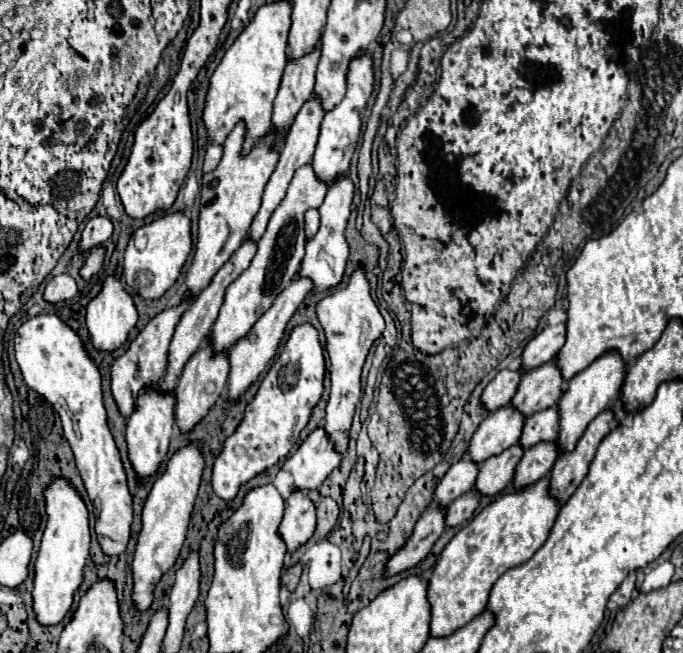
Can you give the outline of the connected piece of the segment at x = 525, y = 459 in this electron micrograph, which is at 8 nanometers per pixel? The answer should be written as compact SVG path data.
M540 442L534 448L528 448L516 466L514 472L514 488L526 488L544 476L548 476L554 460L558 458L558 448L554 442Z

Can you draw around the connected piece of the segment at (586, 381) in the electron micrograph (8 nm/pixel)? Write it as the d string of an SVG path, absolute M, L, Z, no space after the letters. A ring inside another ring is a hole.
M608 352L594 360L586 370L576 374L572 380L568 380L560 400L558 400L558 412L560 412L560 432L558 432L558 448L562 452L572 452L580 436L584 434L586 426L610 404L616 400L620 386L624 382L624 362L616 352Z

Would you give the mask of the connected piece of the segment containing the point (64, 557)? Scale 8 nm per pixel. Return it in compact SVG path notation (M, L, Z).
M58 476L56 480L52 480L52 484L46 486L44 500L46 500L48 522L36 558L32 598L40 624L56 624L70 610L74 592L82 584L82 570L90 548L90 524L88 524L88 508L82 496L62 476Z

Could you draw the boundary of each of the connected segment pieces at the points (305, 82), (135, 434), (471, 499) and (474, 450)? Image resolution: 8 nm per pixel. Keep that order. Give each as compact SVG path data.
M316 44L308 56L300 56L300 60L288 60L278 96L274 100L274 126L288 130L300 106L312 96L316 82L316 60L320 60L320 44Z
M152 384L152 388L140 390L140 396L134 404L134 412L128 418L128 430L126 430L130 462L140 478L148 478L150 474L154 474L166 458L174 426L174 408L176 408L174 392L172 396L160 396L160 392L156 392L156 384Z
M476 490L456 498L448 508L446 508L446 526L448 528L454 528L454 526L460 526L464 524L466 520L472 518L476 506L480 502L480 494Z
M510 406L488 414L480 422L478 430L474 432L468 444L470 460L476 464L482 464L490 456L498 456L500 452L516 444L522 432L522 424L524 424L522 414L518 414Z

